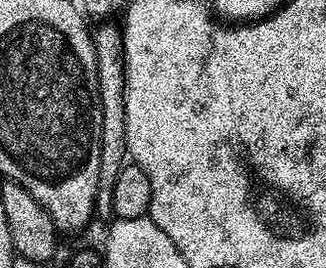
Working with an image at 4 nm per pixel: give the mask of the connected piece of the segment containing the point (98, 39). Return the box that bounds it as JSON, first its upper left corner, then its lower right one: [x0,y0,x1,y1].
[93,23,128,222]

